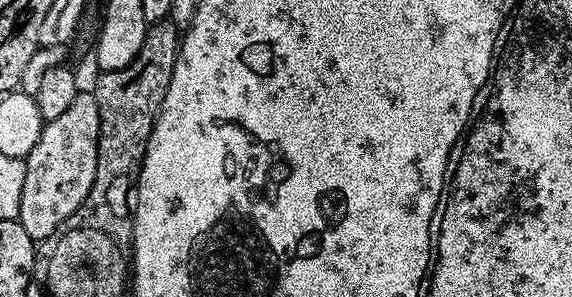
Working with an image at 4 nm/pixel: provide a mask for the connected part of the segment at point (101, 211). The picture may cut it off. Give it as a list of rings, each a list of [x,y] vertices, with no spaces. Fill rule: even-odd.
[[[161,20],[152,24],[145,35],[145,43],[141,43],[141,51],[137,51],[137,59],[133,59],[133,63],[129,63],[129,67],[121,67],[121,71],[109,71],[108,73],[100,72],[99,78],[95,81],[93,92],[97,99],[97,111],[99,112],[99,142],[97,143],[97,175],[93,179],[93,187],[89,191],[89,195],[81,203],[81,207],[77,207],[77,211],[73,211],[73,215],[69,215],[71,221],[90,221],[90,226],[102,234],[108,234],[110,237],[120,238],[125,232],[131,232],[133,221],[117,221],[115,209],[121,209],[121,217],[123,217],[123,203],[133,203],[133,190],[139,180],[139,172],[143,166],[145,159],[145,151],[149,147],[149,139],[153,135],[153,127],[155,121],[159,118],[161,107],[165,103],[165,91],[169,91],[169,79],[173,79],[173,67],[177,63],[177,55],[179,54],[179,42],[181,40],[180,30],[175,28],[175,24],[171,20]]]

